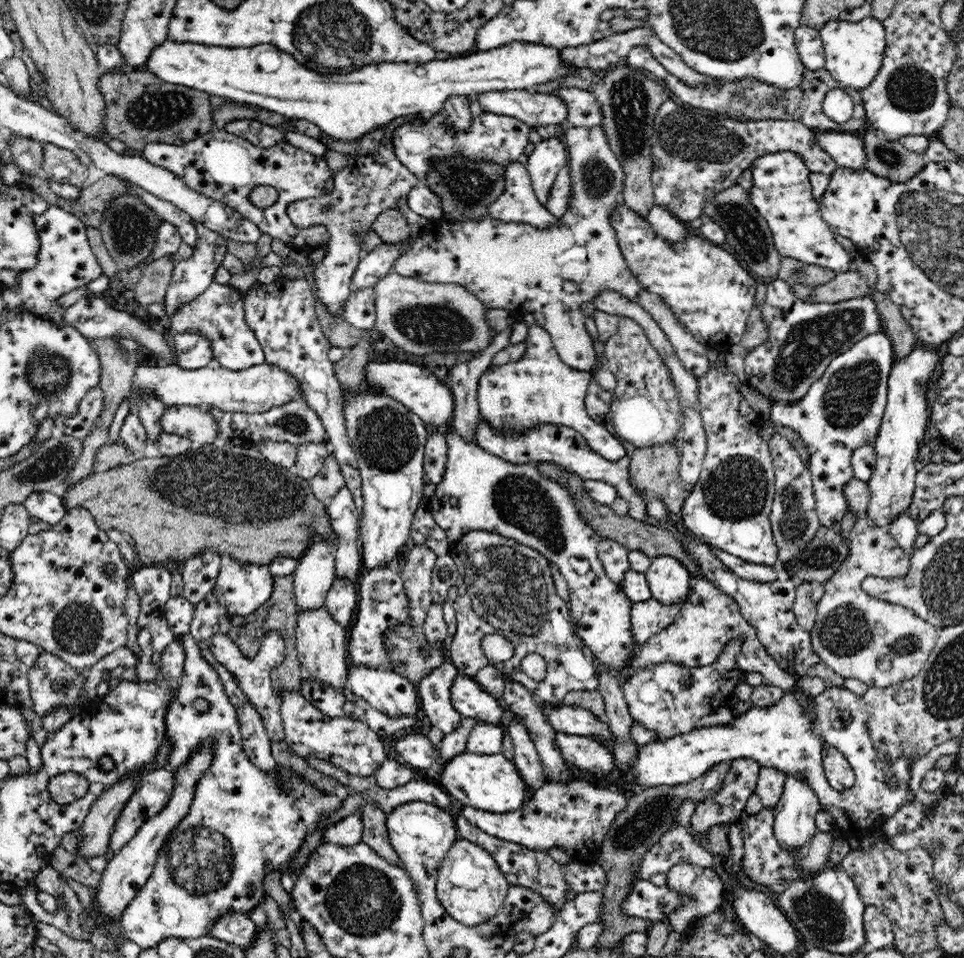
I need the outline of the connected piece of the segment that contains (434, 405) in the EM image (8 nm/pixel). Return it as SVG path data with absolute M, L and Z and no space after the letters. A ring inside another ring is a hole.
M370 362L366 364L364 372L365 387L371 387L391 396L394 400L401 402L410 412L418 415L431 429L446 425L446 422L453 420L454 399L448 386L428 369L406 362Z

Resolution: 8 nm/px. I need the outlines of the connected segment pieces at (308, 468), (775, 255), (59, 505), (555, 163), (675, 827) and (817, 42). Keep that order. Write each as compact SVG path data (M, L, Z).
M316 442L300 444L297 446L297 456L293 470L298 476L309 481L320 472L324 460L331 455L332 449L329 442L322 442L322 444L317 444Z
M736 184L722 192L714 192L708 198L708 202L704 202L702 214L706 215L708 219L714 220L724 229L723 246L727 247L728 251L733 253L741 264L746 264L746 268L750 270L751 274L763 276L767 281L776 278L782 256L775 247L767 220L760 216L750 202L749 191Z
M48 491L33 492L23 503L30 516L51 525L58 524L67 513L62 497Z
M557 137L536 143L534 150L528 156L525 167L537 199L544 206L548 202L550 188L556 182L558 172L567 164L566 162L568 162L566 147Z
M684 801L676 812L674 824L650 848L643 857L639 868L641 878L648 879L653 874L666 874L676 864L688 863L710 868L716 856L706 851L701 844L697 844L689 830L691 817L697 808L694 801Z
M801 24L796 28L794 42L806 70L825 68L825 50L818 29Z

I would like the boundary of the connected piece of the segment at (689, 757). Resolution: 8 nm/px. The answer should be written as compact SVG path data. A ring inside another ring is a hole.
M831 686L817 696L811 696L814 701L812 710L805 710L793 695L793 691L784 691L782 698L774 706L760 708L753 706L744 714L739 715L729 725L715 725L691 730L683 735L656 741L638 747L634 762L629 768L630 774L621 772L616 784L628 785L628 788L639 789L655 788L687 784L696 778L702 777L709 768L724 761L736 759L752 759L759 762L762 767L772 767L780 770L787 776L804 776L807 778L811 790L818 796L819 805L829 811L834 817L834 826L831 830L833 837L849 842L850 840L863 840L864 838L879 834L884 822L894 816L902 806L908 804L909 782L911 780L912 760L909 756L890 761L880 751L876 751L873 740L867 729L868 713L863 697L848 688ZM832 745L840 751L851 764L856 774L856 783L848 790L838 791L829 784L825 773L824 746Z

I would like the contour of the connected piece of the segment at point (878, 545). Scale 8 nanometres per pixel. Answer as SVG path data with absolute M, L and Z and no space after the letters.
M854 477L845 484L843 490L847 502L847 512L854 514L854 526L846 535L849 548L847 559L834 572L834 576L824 584L824 594L817 603L817 617L813 629L809 632L813 651L821 658L821 662L835 670L840 676L855 678L866 683L869 687L886 688L894 686L903 680L916 676L927 661L937 641L938 628L926 622L914 611L900 604L892 604L867 593L861 583L872 576L873 578L904 578L910 568L910 555L898 545L888 529L878 527L868 517L870 504L870 489L868 483Z

